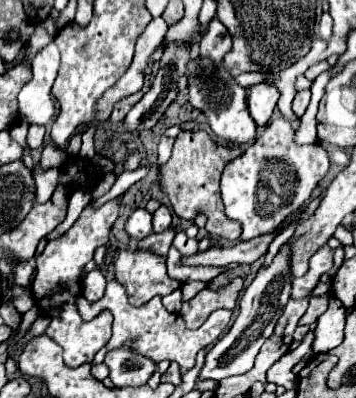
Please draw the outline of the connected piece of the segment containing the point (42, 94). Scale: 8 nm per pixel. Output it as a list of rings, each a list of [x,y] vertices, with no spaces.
[[[46,45],[32,59],[32,79],[18,93],[18,119],[46,125],[54,117],[54,97],[50,93],[58,71],[58,47]]]

